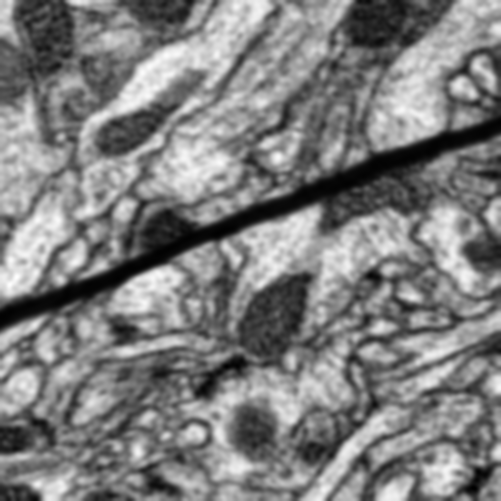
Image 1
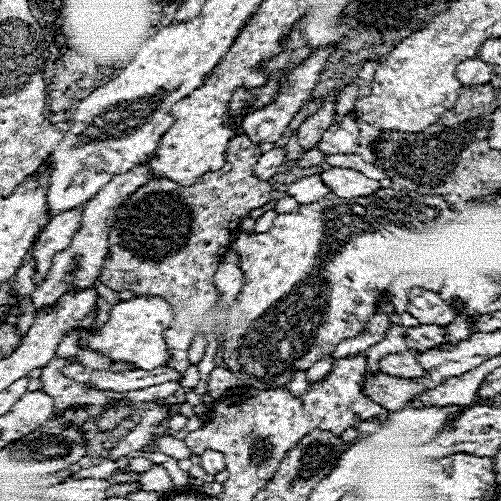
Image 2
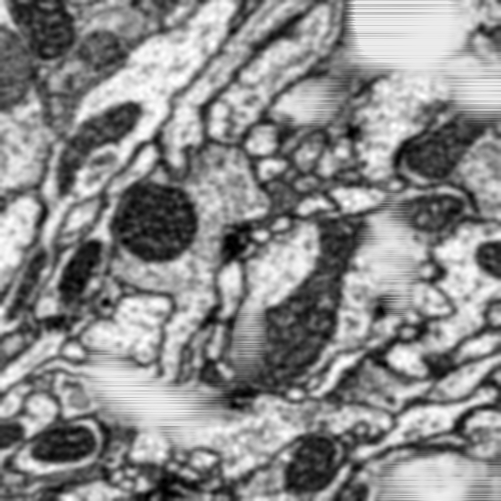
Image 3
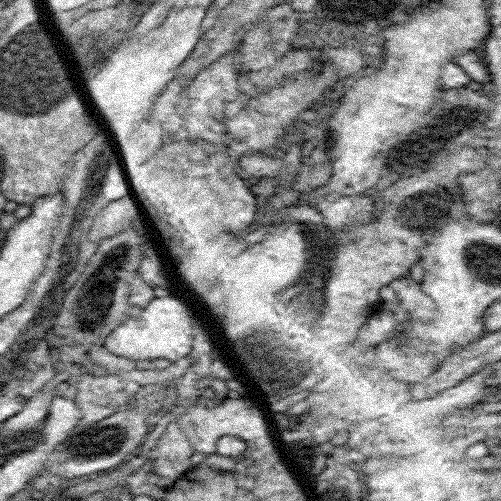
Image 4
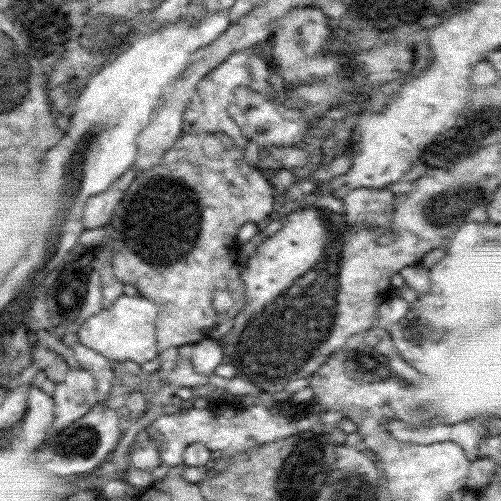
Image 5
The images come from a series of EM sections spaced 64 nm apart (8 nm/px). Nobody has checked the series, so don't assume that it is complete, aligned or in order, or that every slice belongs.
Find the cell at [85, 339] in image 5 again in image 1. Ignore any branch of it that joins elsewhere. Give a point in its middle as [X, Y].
[157, 291]

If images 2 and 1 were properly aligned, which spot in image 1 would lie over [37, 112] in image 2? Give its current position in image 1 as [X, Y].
[40, 130]

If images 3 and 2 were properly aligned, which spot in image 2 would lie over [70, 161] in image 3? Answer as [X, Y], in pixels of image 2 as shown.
[65, 159]

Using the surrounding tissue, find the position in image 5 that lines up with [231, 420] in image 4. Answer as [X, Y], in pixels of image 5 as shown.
[197, 430]

